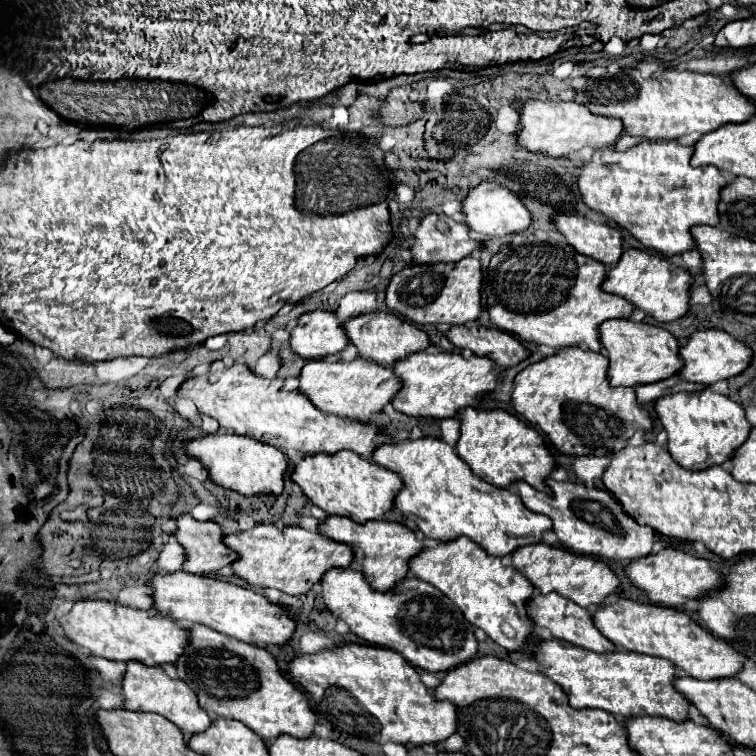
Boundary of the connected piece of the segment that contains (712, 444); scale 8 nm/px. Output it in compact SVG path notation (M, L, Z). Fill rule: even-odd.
M710 388L702 392L680 392L656 400L656 418L668 432L668 452L684 468L706 470L710 466L722 466L734 452L748 440L752 424L746 418L744 408L724 394L716 394Z

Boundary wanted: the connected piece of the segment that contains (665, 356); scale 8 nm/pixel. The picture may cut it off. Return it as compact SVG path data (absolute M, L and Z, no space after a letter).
M608 320L600 326L600 342L610 356L608 376L612 386L634 388L640 384L654 384L676 376L684 368L678 340L668 330L658 326L636 324L632 320Z

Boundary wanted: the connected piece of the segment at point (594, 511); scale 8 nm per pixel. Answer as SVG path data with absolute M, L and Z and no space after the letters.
M548 480L554 496L546 492L538 492L536 488L528 486L526 482L520 482L516 490L524 498L524 504L538 512L548 516L554 522L554 532L560 538L560 542L576 554L588 554L588 556L600 556L608 560L618 562L632 562L636 558L644 558L652 554L652 546L656 542L656 530L650 526L640 526L632 516L628 516L616 498L602 488L588 488L580 482L556 482Z

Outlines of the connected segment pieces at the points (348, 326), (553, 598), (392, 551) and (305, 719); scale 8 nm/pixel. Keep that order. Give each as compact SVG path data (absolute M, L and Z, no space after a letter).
M372 312L372 314L362 314L356 318L350 318L344 322L344 330L350 338L350 342L360 350L360 354L368 360L380 362L380 364L394 364L398 360L408 358L414 352L422 352L428 346L432 346L428 334L404 318L392 314L392 312Z
M538 594L534 598L534 602L528 604L528 616L532 618L532 622L538 628L546 628L558 640L582 646L582 648L592 650L592 652L614 652L616 650L616 646L606 636L602 636L600 630L594 626L592 614L586 608L582 608L576 602L572 602L568 598L562 598L558 594L546 594L546 596Z
M330 516L328 520L320 522L320 530L322 534L344 542L354 550L356 562L364 564L366 580L372 584L374 590L380 592L392 590L396 584L400 584L408 576L408 562L424 548L424 544L414 536L414 532L406 524L390 520L370 520L366 524L356 524L344 516Z
M190 626L192 642L176 664L178 678L188 682L196 692L200 706L212 716L240 720L266 742L282 734L310 738L318 724L306 694L292 684L280 670L276 658L260 646L228 638L208 626Z

